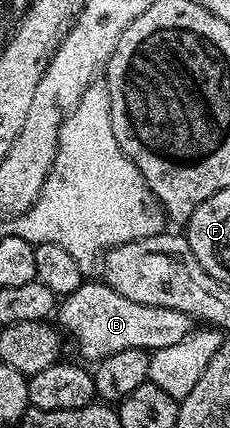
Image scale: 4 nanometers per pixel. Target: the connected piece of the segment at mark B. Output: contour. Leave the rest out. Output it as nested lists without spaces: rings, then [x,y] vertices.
[[[86,280],[78,290],[66,296],[59,305],[56,318],[60,320],[59,327],[74,342],[82,356],[80,358],[91,362],[98,362],[130,348],[142,348],[148,352],[168,348],[182,342],[194,330],[192,316],[172,307],[130,302],[100,280]]]

